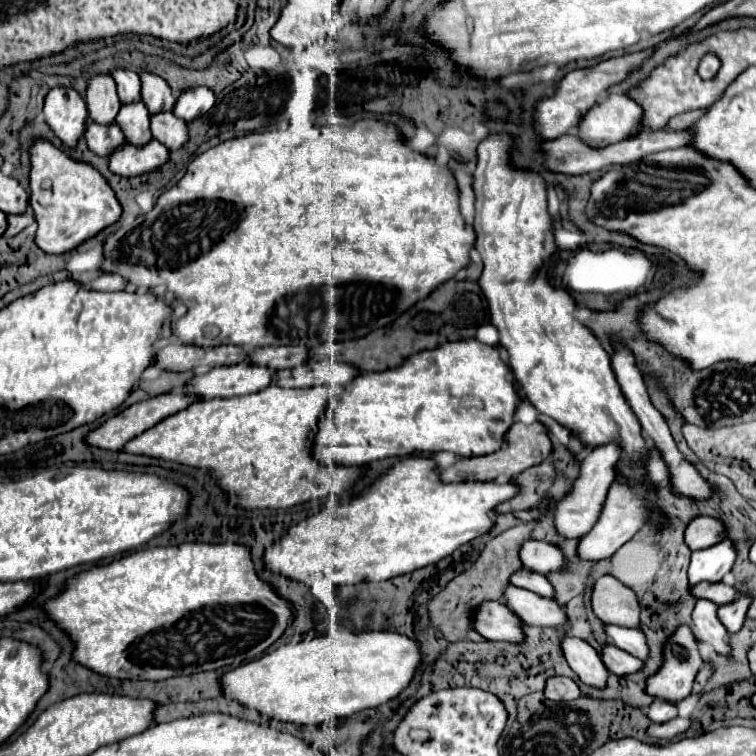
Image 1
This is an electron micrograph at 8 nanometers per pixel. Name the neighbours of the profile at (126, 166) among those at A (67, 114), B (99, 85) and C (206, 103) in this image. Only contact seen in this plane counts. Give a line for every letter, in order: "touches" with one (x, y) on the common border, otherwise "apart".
A: apart
B: apart
C: apart

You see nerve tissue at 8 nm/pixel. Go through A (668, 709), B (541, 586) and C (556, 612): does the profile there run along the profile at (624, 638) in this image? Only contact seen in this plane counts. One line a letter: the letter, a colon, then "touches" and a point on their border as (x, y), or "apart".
A: apart
B: apart
C: apart

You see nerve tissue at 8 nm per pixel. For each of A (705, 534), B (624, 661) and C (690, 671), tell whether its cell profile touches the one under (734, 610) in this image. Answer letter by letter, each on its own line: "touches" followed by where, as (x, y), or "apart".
A: apart
B: apart
C: apart

